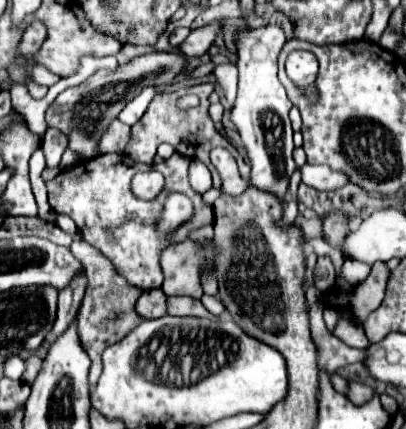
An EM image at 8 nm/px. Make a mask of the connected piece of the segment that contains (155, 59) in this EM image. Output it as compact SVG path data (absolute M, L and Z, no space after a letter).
M180 50L174 52L148 52L144 56L136 56L130 62L122 64L116 70L98 70L82 84L64 90L58 94L58 98L48 106L46 110L46 124L62 130L70 140L70 150L82 152L86 160L96 156L96 144L108 124L120 114L120 110L136 98L142 88L146 86L158 86L158 84L170 84L180 74L186 74L186 56Z

